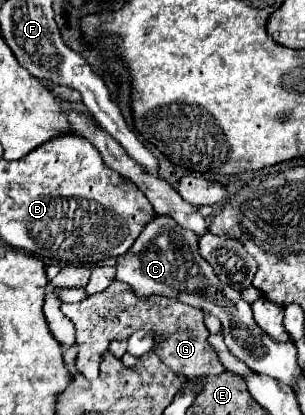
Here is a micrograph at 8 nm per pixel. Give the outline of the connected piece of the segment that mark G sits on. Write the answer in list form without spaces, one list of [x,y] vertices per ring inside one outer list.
[[[113,279],[111,285],[95,295],[87,295],[79,303],[63,303],[61,311],[69,317],[77,329],[77,359],[75,367],[87,381],[95,381],[99,375],[99,363],[107,353],[113,341],[125,341],[139,329],[149,329],[155,333],[155,347],[153,353],[175,373],[183,377],[197,377],[197,375],[217,375],[225,371],[221,365],[215,349],[209,345],[207,337],[209,331],[203,323],[203,311],[197,307],[189,307],[177,299],[149,295],[139,297],[127,287],[127,283],[119,283]]]

